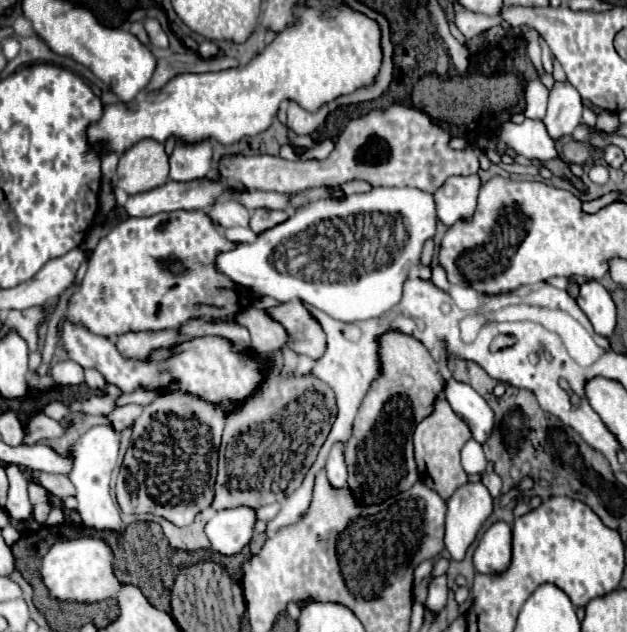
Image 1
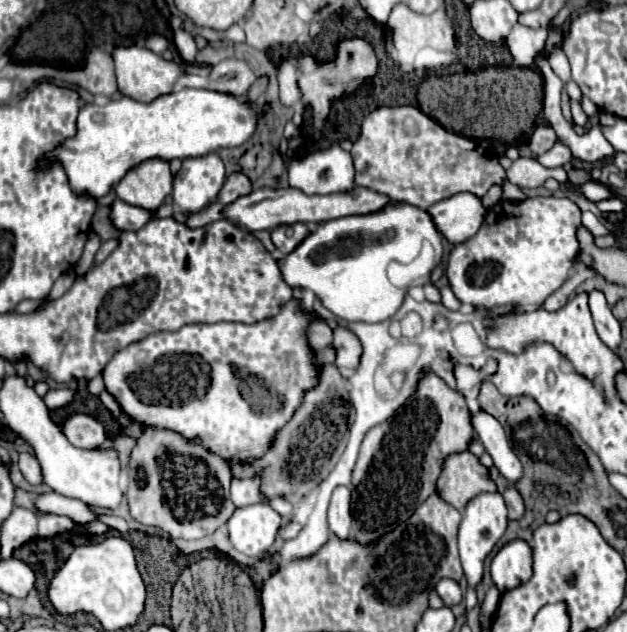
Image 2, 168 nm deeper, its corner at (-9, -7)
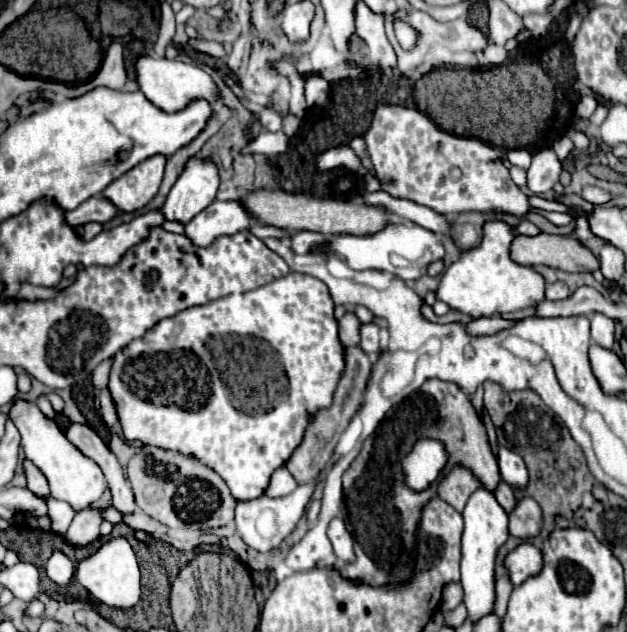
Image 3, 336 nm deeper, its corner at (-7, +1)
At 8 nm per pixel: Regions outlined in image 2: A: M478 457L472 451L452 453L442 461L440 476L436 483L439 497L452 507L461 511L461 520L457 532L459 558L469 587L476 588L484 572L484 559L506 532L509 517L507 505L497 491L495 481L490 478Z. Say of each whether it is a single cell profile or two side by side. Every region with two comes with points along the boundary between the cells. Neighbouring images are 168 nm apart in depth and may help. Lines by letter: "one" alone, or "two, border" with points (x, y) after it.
A: two, border (496, 491), (480, 492), (464, 506), (462, 512)

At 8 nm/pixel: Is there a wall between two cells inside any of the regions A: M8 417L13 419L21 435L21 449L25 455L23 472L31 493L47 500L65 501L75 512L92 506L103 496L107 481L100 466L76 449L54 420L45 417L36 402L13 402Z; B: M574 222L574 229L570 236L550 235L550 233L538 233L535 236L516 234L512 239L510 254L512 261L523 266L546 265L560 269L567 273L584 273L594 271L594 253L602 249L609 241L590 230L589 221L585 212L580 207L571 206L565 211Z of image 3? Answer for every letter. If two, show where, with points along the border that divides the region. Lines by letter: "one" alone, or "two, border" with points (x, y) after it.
A: two, border (25, 459), (27, 458), (43, 474), (47, 480), (51, 497)
B: two, border (569, 236), (582, 243), (595, 251)

